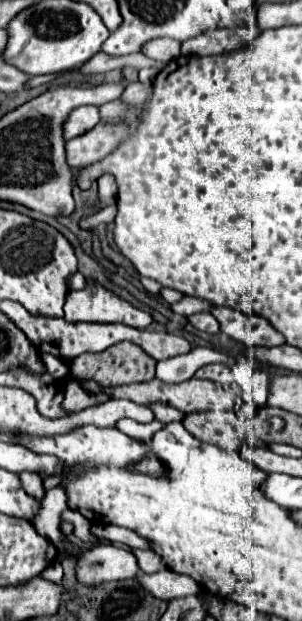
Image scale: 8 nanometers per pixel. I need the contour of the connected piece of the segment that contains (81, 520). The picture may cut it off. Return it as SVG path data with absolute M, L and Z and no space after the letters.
M67 508L60 516L62 521L69 521L74 526L73 534L85 542L111 544L108 539L98 539L90 532L91 523L79 512Z

